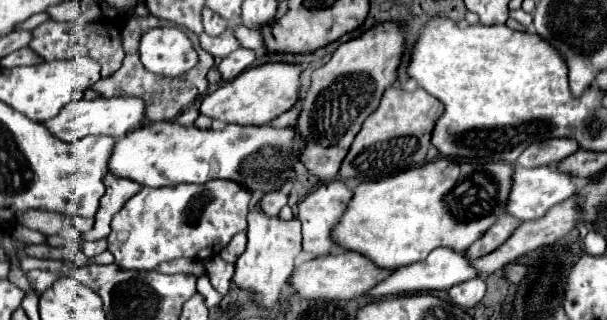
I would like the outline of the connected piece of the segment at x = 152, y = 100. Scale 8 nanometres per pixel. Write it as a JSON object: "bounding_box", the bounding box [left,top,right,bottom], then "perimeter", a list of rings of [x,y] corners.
{"bounding_box":[94,16,214,122],"perimeter":[[[132,16],[126,26],[124,26],[124,52],[126,52],[126,58],[124,58],[124,64],[122,68],[112,74],[110,78],[104,78],[100,80],[94,90],[100,94],[100,96],[138,96],[146,102],[148,110],[152,112],[146,112],[146,120],[148,122],[158,122],[158,120],[172,120],[182,108],[186,108],[198,94],[204,94],[208,90],[208,80],[206,80],[206,74],[208,70],[212,68],[214,64],[214,58],[204,52],[204,48],[200,48],[200,42],[198,42],[198,36],[192,34],[192,42],[194,42],[194,48],[200,56],[200,62],[190,70],[186,72],[184,76],[178,76],[178,78],[166,78],[166,76],[154,76],[152,72],[148,72],[142,64],[140,64],[140,54],[138,54],[138,46],[140,46],[140,36],[148,30],[148,28],[154,28],[154,26],[162,26],[162,22],[154,16],[148,16],[148,18],[136,18]]]}

